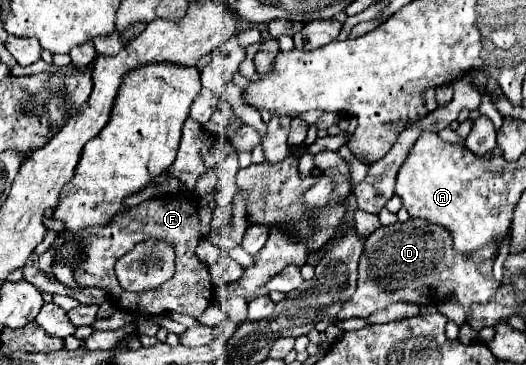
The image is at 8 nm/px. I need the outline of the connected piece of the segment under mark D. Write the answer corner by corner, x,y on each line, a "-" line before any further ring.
408,219
406,223
380,227
366,239
358,265
358,289
350,301
344,303
338,319
366,319
398,301
438,305
450,295
454,295
468,311
472,303
488,303
496,289
498,281
494,277
484,279
476,267
476,259
456,255
448,231
436,227
436,223
424,223
424,219

